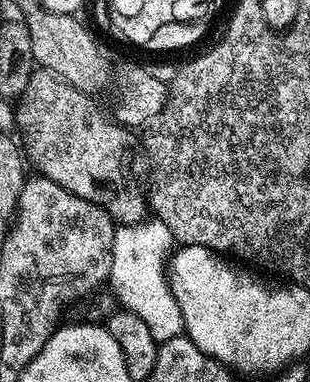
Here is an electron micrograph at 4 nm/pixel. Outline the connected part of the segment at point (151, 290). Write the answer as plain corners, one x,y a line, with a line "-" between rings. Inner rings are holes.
151,216
142,222
135,222
132,226
119,224
115,227
109,287
111,286
122,309
145,320
149,333
157,343
173,340
184,333
181,308
177,308
177,300
167,283
165,271
172,250
171,233
160,218

